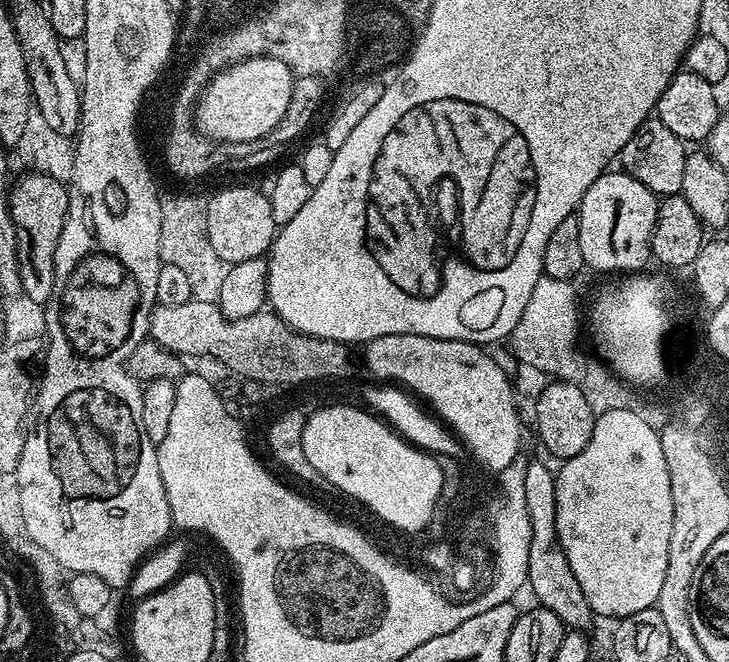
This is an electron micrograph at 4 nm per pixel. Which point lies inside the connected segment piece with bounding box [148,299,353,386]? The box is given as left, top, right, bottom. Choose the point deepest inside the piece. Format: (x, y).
(264, 347)

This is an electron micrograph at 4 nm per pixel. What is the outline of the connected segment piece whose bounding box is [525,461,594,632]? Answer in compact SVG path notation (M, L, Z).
M542 462L527 463L525 479L526 508L531 522L530 555L528 582L541 607L558 614L559 618L571 631L589 631L594 621L594 613L586 600L574 572L566 560L565 552L557 542L556 526L556 480L555 473Z

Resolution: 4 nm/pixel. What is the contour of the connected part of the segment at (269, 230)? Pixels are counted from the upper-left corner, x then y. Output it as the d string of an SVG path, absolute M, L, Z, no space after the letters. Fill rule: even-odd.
M250 186L250 188L224 188L221 192L218 190L213 191L211 195L212 212L208 212L208 228L212 228L212 245L214 246L214 251L220 252L221 258L226 258L231 265L237 264L238 262L250 262L250 258L264 256L265 253L271 249L272 241L275 240L278 235L278 226L274 222L274 214L270 210L270 202L268 201L268 198L264 197L256 186Z

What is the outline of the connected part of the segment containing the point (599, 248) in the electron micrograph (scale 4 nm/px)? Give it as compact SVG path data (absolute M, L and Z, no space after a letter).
M606 170L586 190L586 194L580 200L578 215L578 243L582 245L582 258L585 265L596 272L610 272L606 274L625 274L639 272L649 263L650 249L652 247L652 231L656 225L656 206L658 197L638 178L629 176L623 170Z

